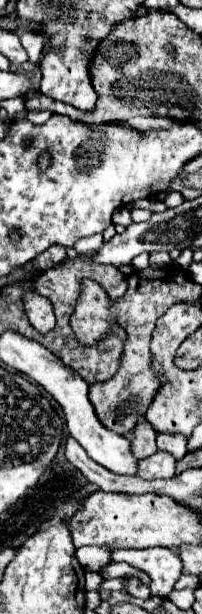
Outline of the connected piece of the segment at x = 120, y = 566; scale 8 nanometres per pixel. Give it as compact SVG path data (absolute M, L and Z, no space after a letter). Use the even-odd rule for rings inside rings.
M125 562L108 563L104 569L100 569L100 575L102 575L104 579L116 579L116 577L122 577L122 575L124 575L124 577L126 577L126 575L134 575L146 585L149 585L151 582L147 574L130 565L126 565Z

